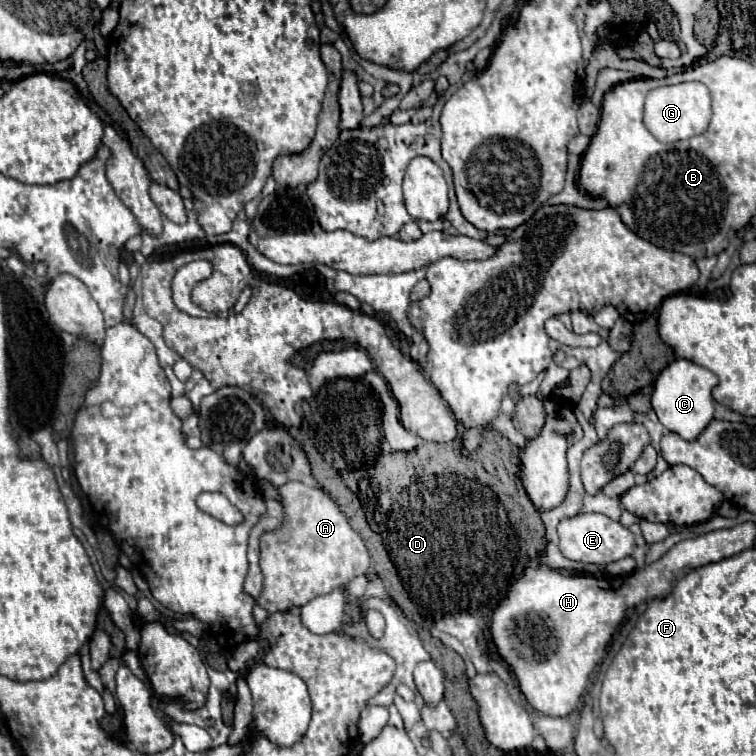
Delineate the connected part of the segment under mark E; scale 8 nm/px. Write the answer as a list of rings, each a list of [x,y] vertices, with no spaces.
[[[579,513],[577,517],[561,521],[557,531],[559,531],[561,553],[573,561],[607,565],[631,555],[635,549],[635,535],[627,527],[623,527],[619,521],[611,521],[609,517],[599,513]]]

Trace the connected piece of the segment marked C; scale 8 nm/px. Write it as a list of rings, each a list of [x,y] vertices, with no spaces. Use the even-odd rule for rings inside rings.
[[[677,359],[671,365],[667,365],[655,381],[655,391],[651,397],[653,411],[669,431],[681,435],[685,441],[693,441],[695,437],[699,437],[699,433],[703,433],[703,429],[713,419],[715,399],[711,391],[715,387],[717,387],[717,377],[711,371],[699,367],[693,361]]]

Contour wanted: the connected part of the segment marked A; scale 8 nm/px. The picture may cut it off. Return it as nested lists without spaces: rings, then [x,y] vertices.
[[[299,481],[277,487],[277,493],[285,515],[283,525],[261,535],[261,569],[265,581],[257,603],[265,611],[277,613],[287,611],[291,605],[301,607],[307,595],[345,589],[351,579],[371,571],[367,547],[327,493]]]

